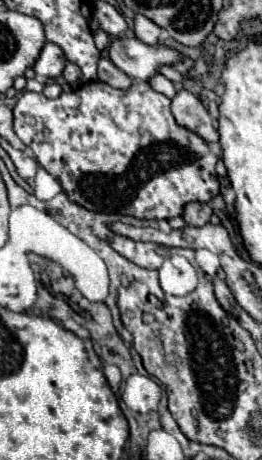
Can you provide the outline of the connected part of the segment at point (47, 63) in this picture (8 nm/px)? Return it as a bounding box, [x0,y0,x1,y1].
[32,44,66,80]

